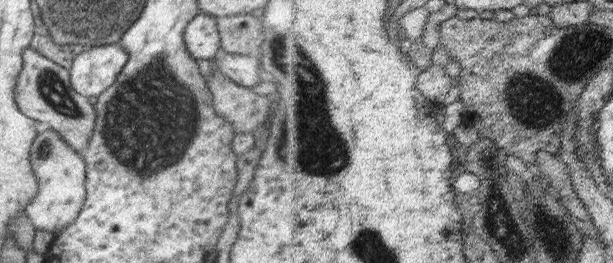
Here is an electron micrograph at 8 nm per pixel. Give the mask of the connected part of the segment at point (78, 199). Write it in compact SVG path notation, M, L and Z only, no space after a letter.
M50 130L36 136L31 150L30 162L37 176L38 191L33 200L25 206L24 214L36 230L60 231L78 216L86 200L84 156L74 152L64 139Z

